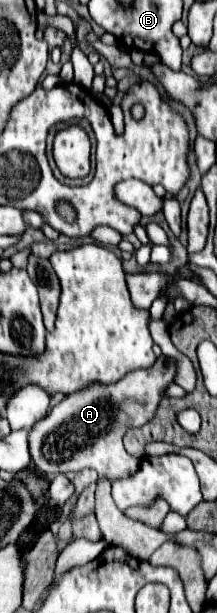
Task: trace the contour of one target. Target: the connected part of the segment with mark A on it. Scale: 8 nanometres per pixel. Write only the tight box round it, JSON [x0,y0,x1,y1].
[28,357,176,481]

